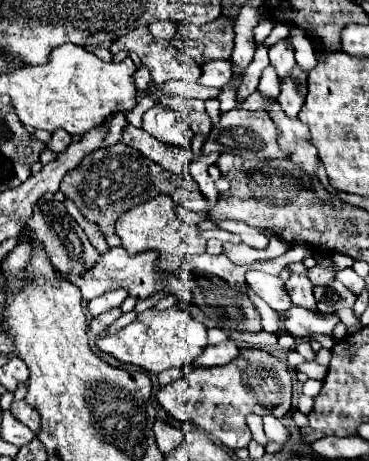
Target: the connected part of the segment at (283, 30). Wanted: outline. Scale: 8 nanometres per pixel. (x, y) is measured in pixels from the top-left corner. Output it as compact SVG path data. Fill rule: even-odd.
M276 22L270 35L261 44L270 48L281 39L286 38L289 34L290 28L290 24L285 24L285 22Z

